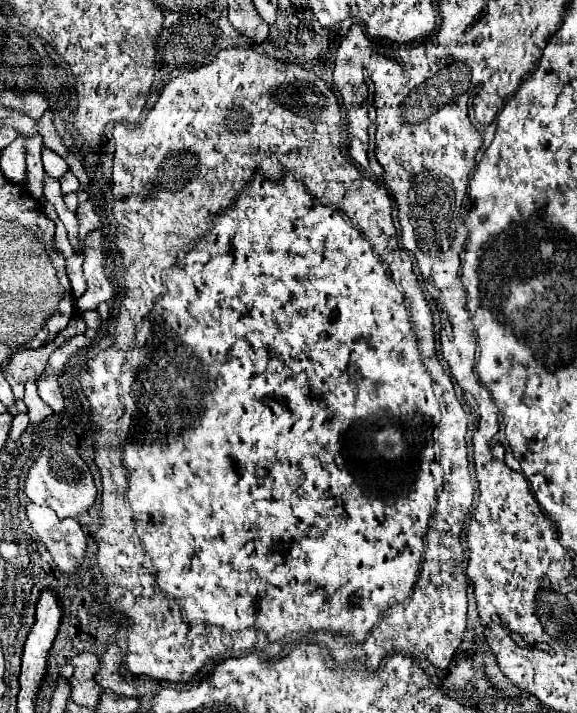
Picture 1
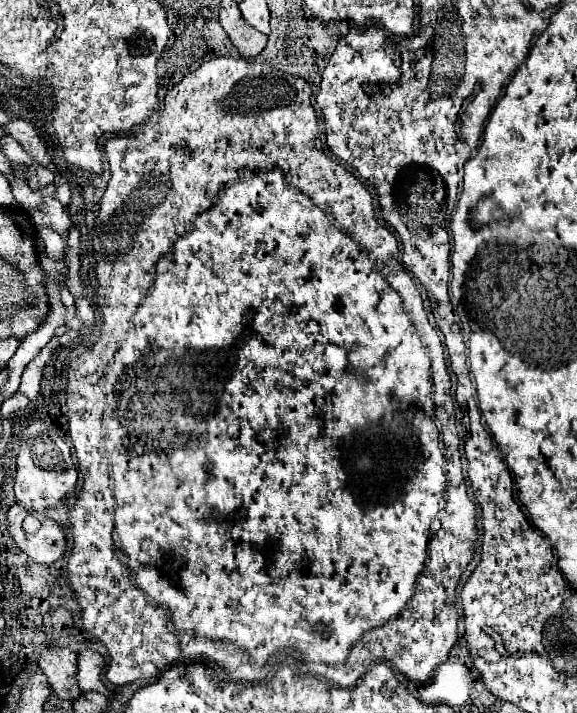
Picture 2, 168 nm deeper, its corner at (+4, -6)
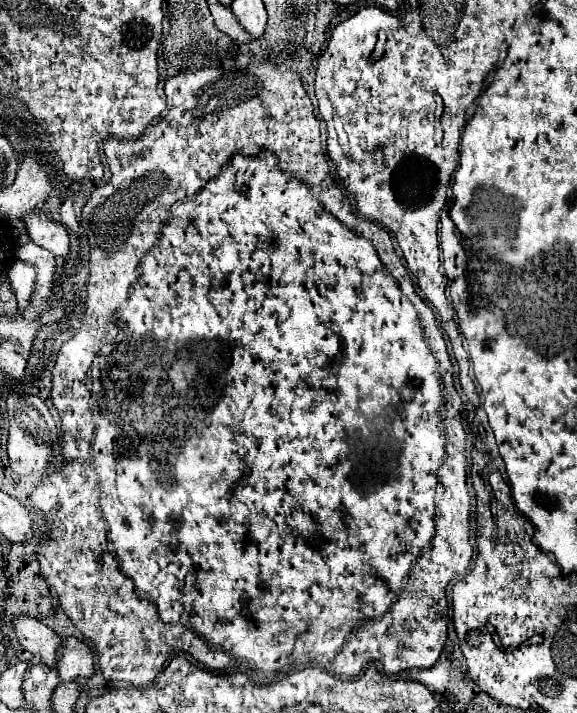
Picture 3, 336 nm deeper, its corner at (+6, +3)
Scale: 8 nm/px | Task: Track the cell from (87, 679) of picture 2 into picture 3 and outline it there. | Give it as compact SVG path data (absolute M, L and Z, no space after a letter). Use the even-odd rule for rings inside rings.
M64 638L60 652L56 652L56 670L62 682L70 682L78 676L90 678L94 674L94 658L90 648L78 638Z

